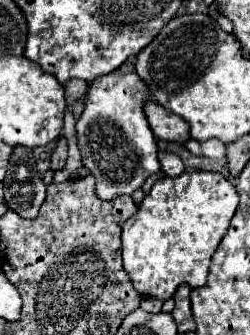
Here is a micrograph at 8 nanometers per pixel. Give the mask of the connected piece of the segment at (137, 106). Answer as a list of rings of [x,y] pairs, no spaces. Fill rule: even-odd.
[[[131,63],[121,65],[115,73],[103,75],[89,85],[87,105],[77,121],[77,137],[83,165],[97,177],[97,195],[103,201],[131,195],[149,175],[161,169],[157,141],[143,113],[143,103],[147,99],[147,85],[139,79]]]

